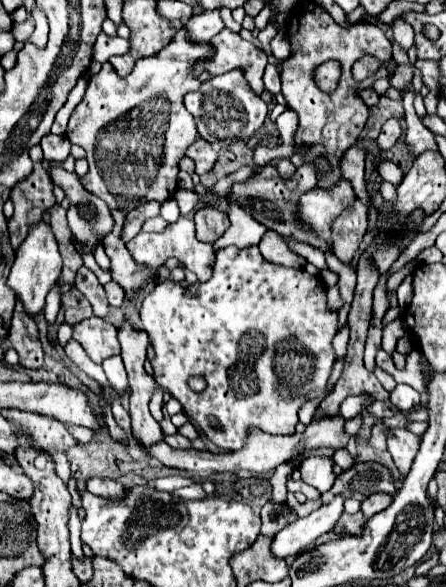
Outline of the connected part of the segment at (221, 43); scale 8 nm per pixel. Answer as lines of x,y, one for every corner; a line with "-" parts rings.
223,29
213,37
213,47
215,47
215,59
207,63
199,63
195,67
195,75
207,67
207,71
215,75
223,75
235,67
243,69
247,75
247,81
251,83
255,93
263,93
263,69
265,69
265,53
253,47
251,41
245,41
241,35

